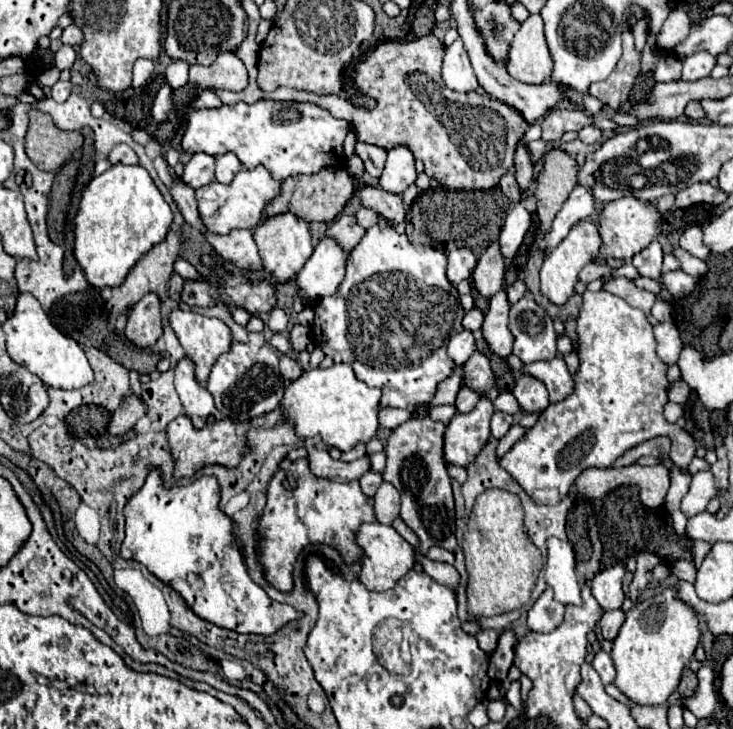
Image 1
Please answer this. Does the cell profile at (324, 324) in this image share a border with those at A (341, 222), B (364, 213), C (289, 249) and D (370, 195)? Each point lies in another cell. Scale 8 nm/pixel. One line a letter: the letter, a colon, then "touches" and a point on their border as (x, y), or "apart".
A: touches (360, 240)
B: touches (374, 224)
C: apart
D: touches (388, 221)

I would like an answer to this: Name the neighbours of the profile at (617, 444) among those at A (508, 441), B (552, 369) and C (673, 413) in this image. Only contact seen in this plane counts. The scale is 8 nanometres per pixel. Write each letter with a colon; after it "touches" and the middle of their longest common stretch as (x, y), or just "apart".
A: touches (516, 443)
B: touches (568, 395)
C: touches (664, 415)

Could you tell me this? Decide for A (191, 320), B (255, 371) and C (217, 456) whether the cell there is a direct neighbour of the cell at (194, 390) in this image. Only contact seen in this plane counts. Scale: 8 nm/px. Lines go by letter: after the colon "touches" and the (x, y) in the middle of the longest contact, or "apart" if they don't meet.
A: touches (194, 371)
B: touches (213, 400)
C: touches (194, 425)

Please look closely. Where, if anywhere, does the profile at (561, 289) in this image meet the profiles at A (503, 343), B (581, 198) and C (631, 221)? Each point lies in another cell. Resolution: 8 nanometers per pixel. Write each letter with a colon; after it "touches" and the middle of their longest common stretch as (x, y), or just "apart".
A: apart
B: touches (566, 235)
C: touches (600, 240)

